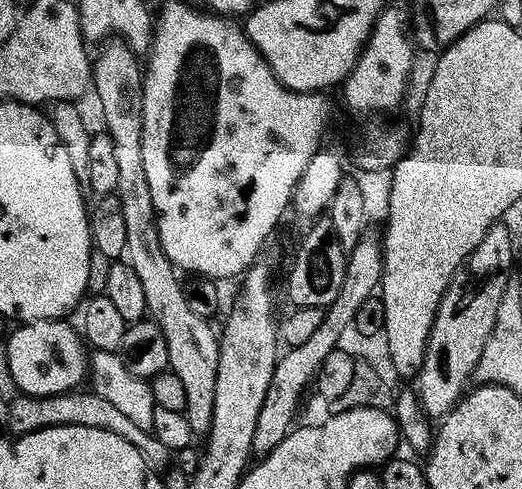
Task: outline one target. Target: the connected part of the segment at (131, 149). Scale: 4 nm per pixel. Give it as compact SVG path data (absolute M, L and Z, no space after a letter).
M111 38L93 56L91 83L97 90L105 110L106 133L112 139L117 157L118 179L114 195L118 197L125 218L126 239L123 256L137 274L145 290L147 316L165 334L169 346L169 371L177 374L185 385L185 413L192 433L205 434L211 429L213 418L213 386L217 386L217 358L219 342L217 332L201 314L193 314L187 301L189 292L179 279L171 260L159 241L159 231L153 210L153 194L145 182L145 158L141 158L143 141L143 72L140 59L122 39Z

